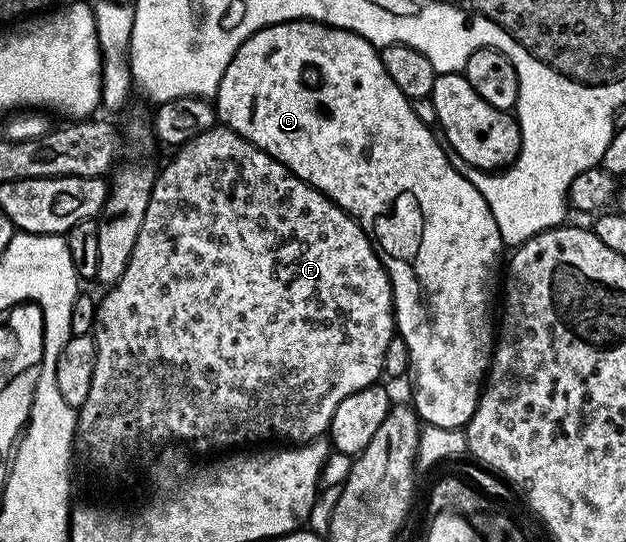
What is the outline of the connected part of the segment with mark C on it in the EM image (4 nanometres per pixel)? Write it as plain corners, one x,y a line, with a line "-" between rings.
285,20
282,24
269,24
267,28
262,28
248,37
236,50
232,62
228,62
228,70
224,70
224,78
220,78
218,83
216,111
219,121
225,127
240,134
270,156
276,157
292,174
299,176
304,183
311,184
316,191
323,192
333,204
337,204
349,216
353,216
366,231
374,245
374,251
378,253
380,262
386,268
390,289
394,292
396,332
404,338
408,346
410,372
412,377
414,376
412,407
418,413
418,419
423,425
432,428
465,429
472,414
476,414
478,397
482,394
484,381
490,370
490,361
494,358
496,343
494,295
497,292
499,295
500,292
498,263
502,260
501,252
504,251
504,245
500,238
500,230
496,226
496,218
492,218
492,210
488,210
488,202
484,202
480,190
476,190
476,186
468,182
465,171
457,172
454,169
455,161
448,155
435,129
420,122
413,113
411,100
402,93
400,86
396,86
396,82
392,82
392,78
388,78
388,70
384,70
379,49
363,36
349,32
347,28
332,28
321,22

